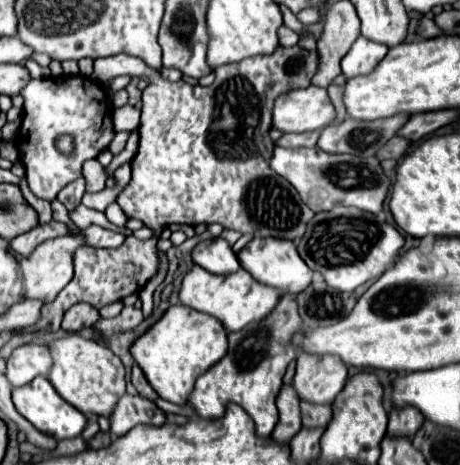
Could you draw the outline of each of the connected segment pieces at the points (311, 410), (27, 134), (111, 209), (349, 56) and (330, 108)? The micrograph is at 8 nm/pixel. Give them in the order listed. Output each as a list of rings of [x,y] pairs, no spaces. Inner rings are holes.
[[[300,401],[300,411],[302,411],[302,425],[306,429],[326,427],[332,417],[330,405],[306,405],[306,401]]]
[[[82,75],[30,79],[30,83],[20,91],[24,97],[24,119],[14,143],[26,169],[28,187],[36,197],[54,201],[62,187],[82,175],[82,163],[86,159],[94,159],[110,145],[114,137],[112,107],[104,91],[106,89],[100,83]],[[64,133],[76,137],[74,155],[62,155],[54,145],[56,137]]]
[[[116,202],[111,203],[106,208],[105,215],[111,223],[117,226],[125,226],[126,222],[128,221],[124,212]]]
[[[358,37],[342,59],[342,73],[346,77],[366,75],[384,59],[386,53],[388,53],[386,45],[370,41],[366,37]]]
[[[322,87],[282,93],[272,107],[272,125],[282,133],[302,133],[326,127],[334,119],[334,105]]]

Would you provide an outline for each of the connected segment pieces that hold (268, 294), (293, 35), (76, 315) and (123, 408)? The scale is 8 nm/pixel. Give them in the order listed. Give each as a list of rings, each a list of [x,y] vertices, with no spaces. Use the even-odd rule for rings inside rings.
[[[194,265],[190,269],[190,273],[184,277],[182,289],[180,289],[182,305],[188,305],[196,311],[216,317],[224,325],[226,331],[240,331],[248,323],[262,321],[264,317],[268,317],[274,311],[280,297],[282,297],[282,293],[278,289],[258,283],[244,269],[240,269],[238,273],[232,273],[232,275],[212,275],[212,273],[206,273],[198,265]]]
[[[280,27],[278,29],[278,41],[280,41],[280,45],[296,45],[298,43],[298,33],[296,31],[292,31],[292,29],[288,29],[288,27]]]
[[[76,303],[66,311],[64,321],[62,321],[62,329],[72,333],[82,327],[92,327],[98,319],[100,319],[98,309],[94,309],[92,305],[86,305],[86,303]]]
[[[124,395],[116,403],[116,407],[108,419],[110,419],[110,433],[114,437],[128,433],[132,427],[136,427],[140,423],[154,425],[154,427],[164,425],[164,413],[150,399],[144,399],[140,395],[134,395],[134,397]]]

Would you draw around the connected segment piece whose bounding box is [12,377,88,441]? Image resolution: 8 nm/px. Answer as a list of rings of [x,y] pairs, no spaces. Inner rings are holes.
[[[36,377],[30,385],[16,387],[12,391],[12,401],[14,401],[18,413],[22,417],[26,417],[38,431],[42,431],[46,435],[52,435],[58,441],[80,437],[82,431],[86,429],[86,421],[88,421],[86,415],[82,411],[78,411],[76,407],[72,407],[68,401],[64,401],[46,377]]]

